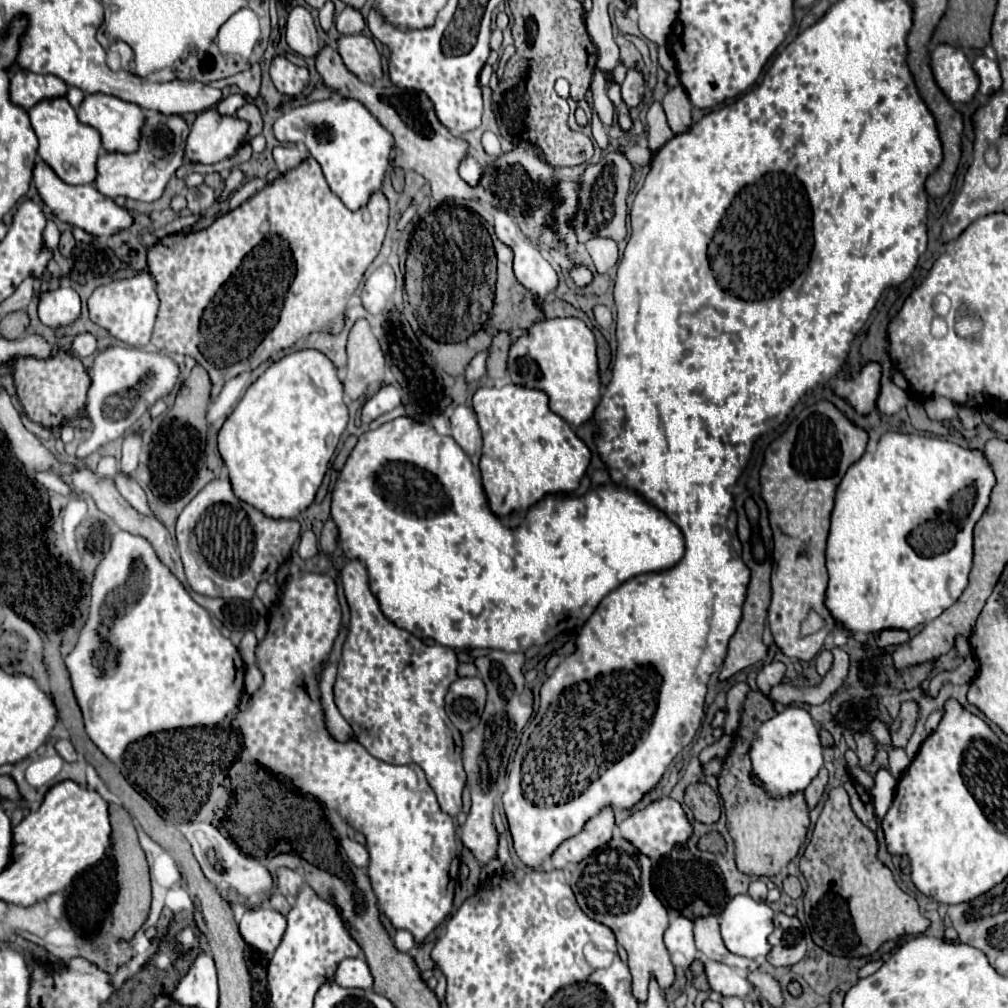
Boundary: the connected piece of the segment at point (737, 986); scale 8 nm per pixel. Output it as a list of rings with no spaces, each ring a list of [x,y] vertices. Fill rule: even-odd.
[[[705,961],[705,971],[709,977],[709,985],[713,991],[723,993],[723,997],[747,997],[753,991],[753,985],[747,977],[739,975],[733,967],[717,963],[717,961]]]

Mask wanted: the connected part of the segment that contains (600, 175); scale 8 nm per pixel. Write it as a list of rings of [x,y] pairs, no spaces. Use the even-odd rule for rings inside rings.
[[[617,151],[607,153],[599,163],[587,165],[587,169],[577,177],[581,183],[579,189],[579,221],[571,221],[575,225],[577,243],[587,243],[593,237],[609,237],[613,241],[623,241],[627,235],[625,215],[627,215],[627,193],[631,183],[631,163]]]

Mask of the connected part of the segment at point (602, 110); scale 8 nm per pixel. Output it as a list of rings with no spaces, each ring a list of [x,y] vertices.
[[[597,69],[593,77],[593,103],[595,103],[595,111],[599,113],[603,125],[611,127],[615,123],[615,107],[611,99],[607,97],[607,83],[605,83],[601,69]]]

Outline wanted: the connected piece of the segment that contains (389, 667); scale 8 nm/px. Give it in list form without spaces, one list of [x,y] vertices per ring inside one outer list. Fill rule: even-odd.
[[[347,561],[341,569],[343,577],[343,589],[345,597],[351,609],[351,623],[349,623],[349,635],[343,643],[343,655],[337,669],[337,679],[333,685],[333,699],[339,709],[339,713],[345,717],[345,721],[351,725],[355,739],[377,759],[393,765],[405,765],[405,763],[417,763],[427,777],[427,783],[437,795],[439,807],[443,813],[455,817],[461,811],[461,793],[465,787],[465,771],[461,761],[461,733],[451,725],[445,709],[443,709],[443,697],[449,689],[449,685],[459,679],[457,675],[457,653],[451,647],[443,647],[439,643],[425,645],[419,637],[411,635],[405,629],[399,629],[395,623],[391,623],[381,607],[377,597],[369,589],[369,577],[367,569],[361,561]]]

